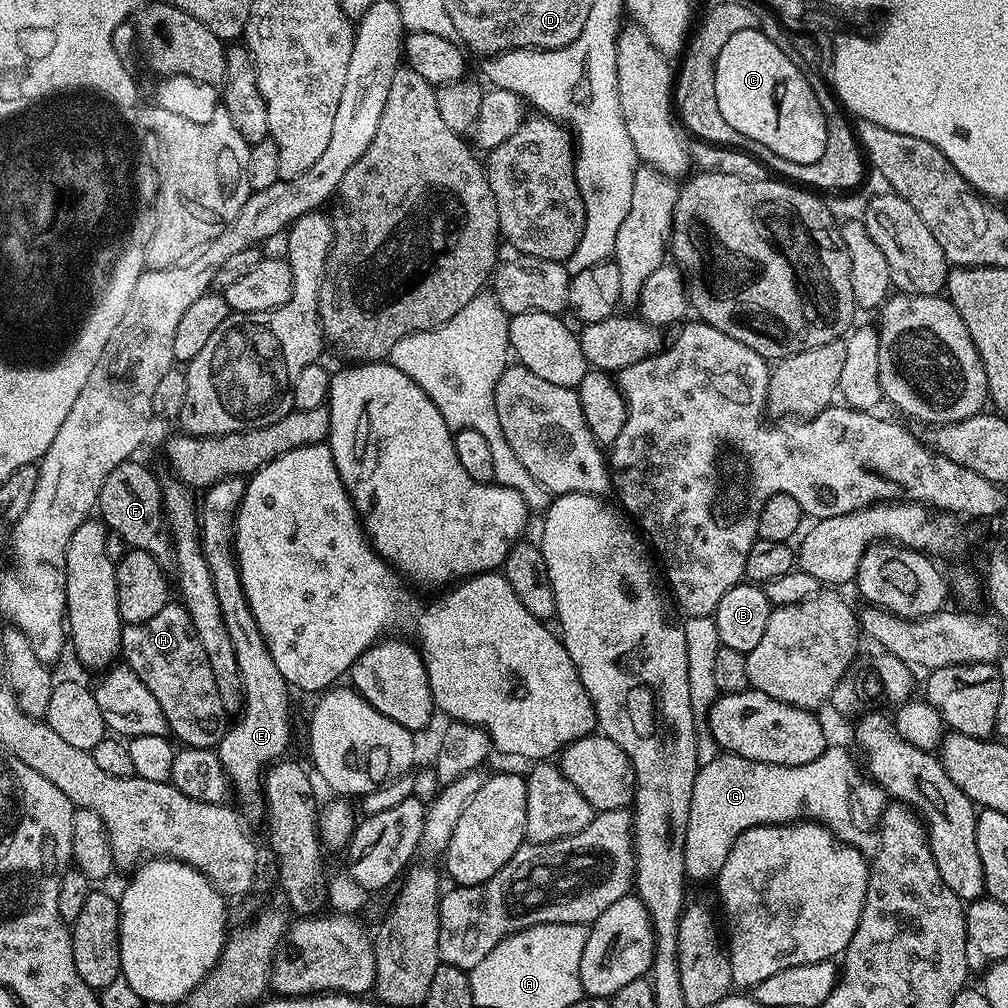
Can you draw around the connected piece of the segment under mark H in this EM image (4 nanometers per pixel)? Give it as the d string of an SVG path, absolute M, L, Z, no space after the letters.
M169 602L154 618L146 618L141 624L124 624L119 655L126 667L138 674L142 686L154 694L162 714L166 714L169 733L176 735L181 745L215 749L230 727L230 716L224 711L222 698L218 698L206 650L202 650L182 603Z

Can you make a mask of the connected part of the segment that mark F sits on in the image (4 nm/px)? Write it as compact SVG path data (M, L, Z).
M133 458L122 462L106 474L98 501L98 516L113 533L121 536L129 549L142 550L164 566L172 560L172 535L166 530L162 484L138 461Z

